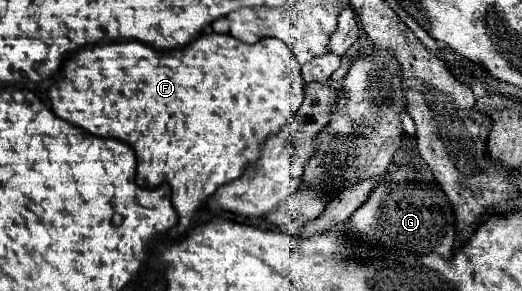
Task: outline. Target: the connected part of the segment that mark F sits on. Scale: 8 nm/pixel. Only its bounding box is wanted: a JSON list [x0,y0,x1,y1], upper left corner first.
[48,31,303,239]

